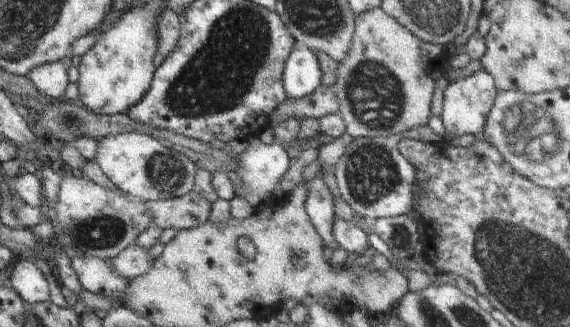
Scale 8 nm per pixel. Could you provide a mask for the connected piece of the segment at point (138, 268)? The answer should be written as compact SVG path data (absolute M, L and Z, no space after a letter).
M133 244L111 259L111 267L115 269L115 273L119 273L121 277L127 277L127 279L135 279L135 277L147 273L153 267L153 263L149 248L145 249L141 245Z

